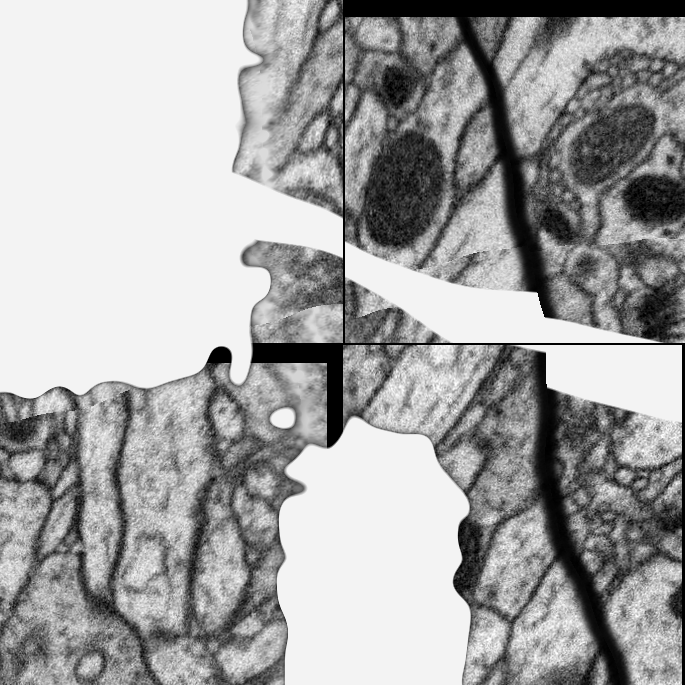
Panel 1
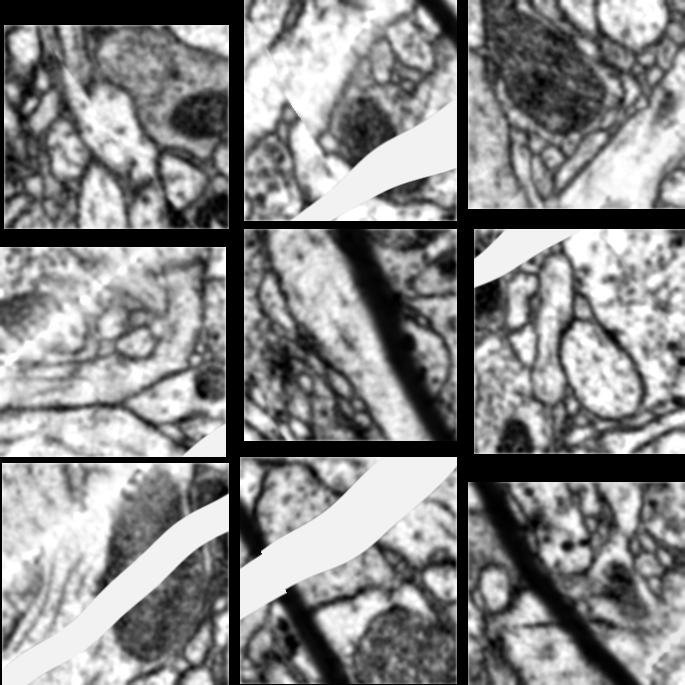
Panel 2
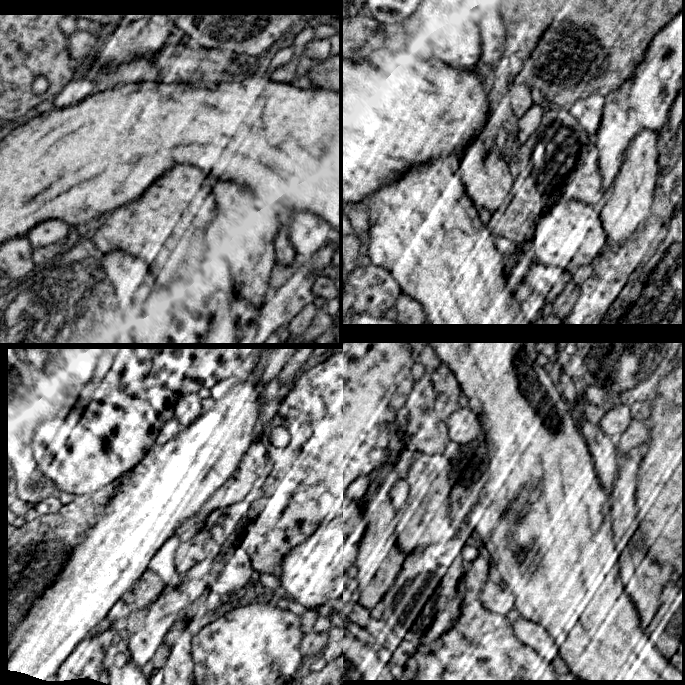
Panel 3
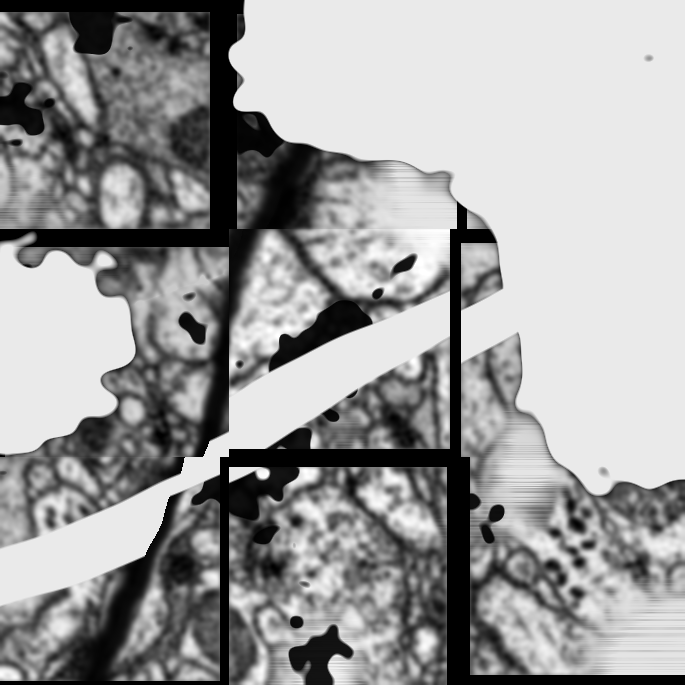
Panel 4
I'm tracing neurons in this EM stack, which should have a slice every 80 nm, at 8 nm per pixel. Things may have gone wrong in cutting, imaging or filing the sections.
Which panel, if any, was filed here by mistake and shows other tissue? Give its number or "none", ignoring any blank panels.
1

